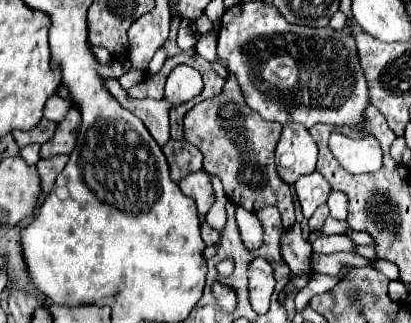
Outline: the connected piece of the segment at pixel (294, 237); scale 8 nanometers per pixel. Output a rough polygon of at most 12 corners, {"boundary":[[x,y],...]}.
{"boundary":[[299,222],[281,234],[281,256],[295,274],[311,272],[311,244]]}

